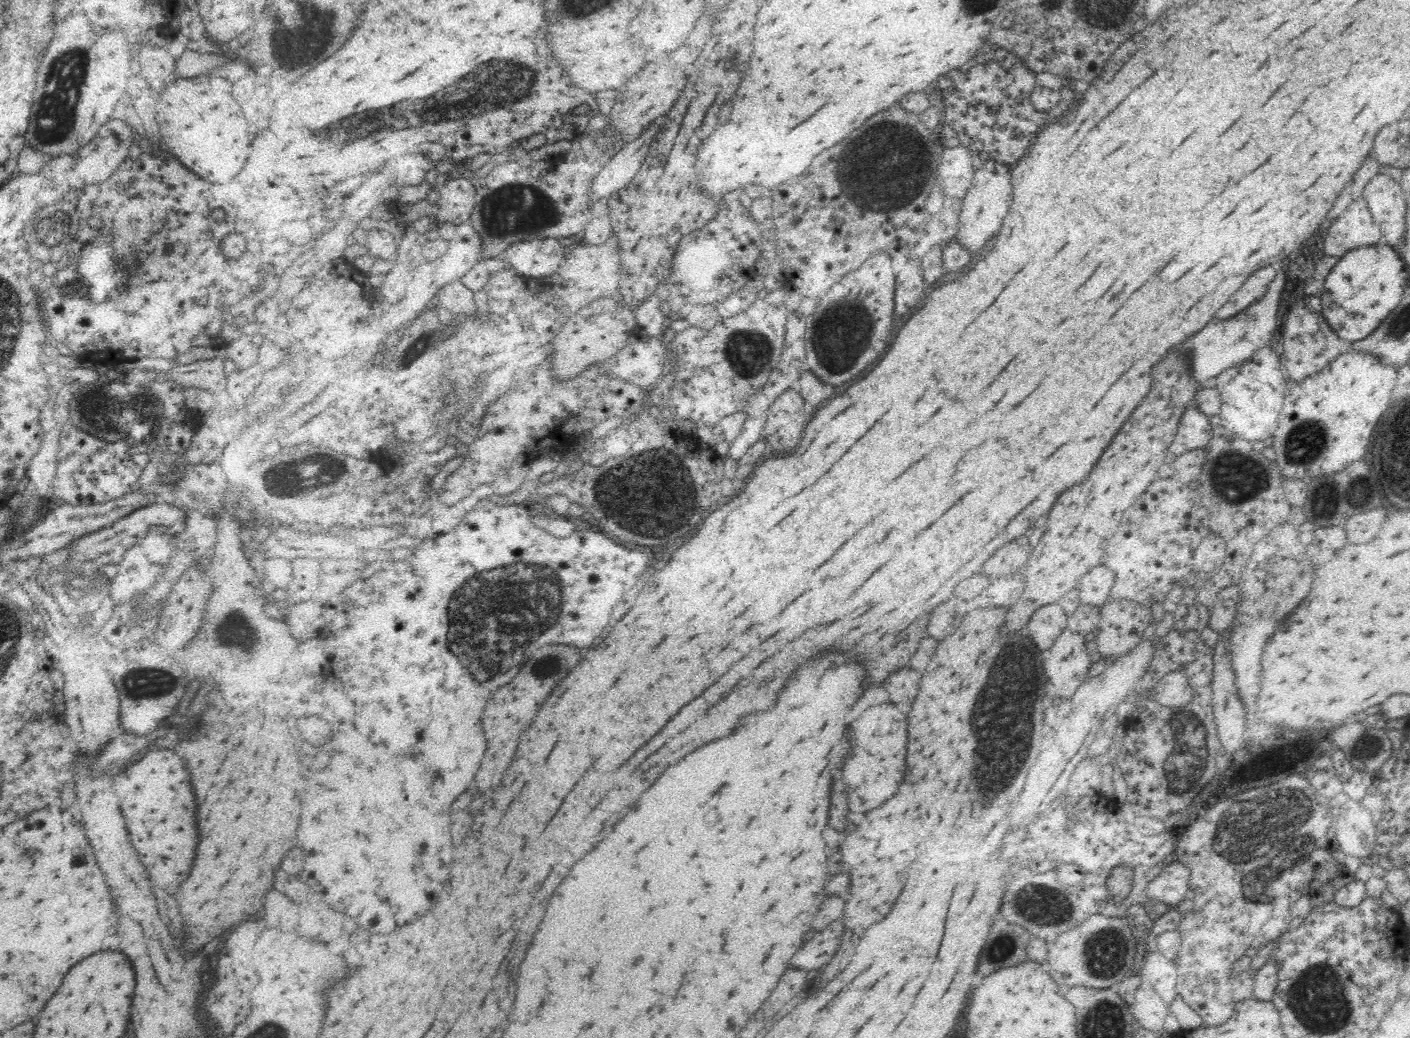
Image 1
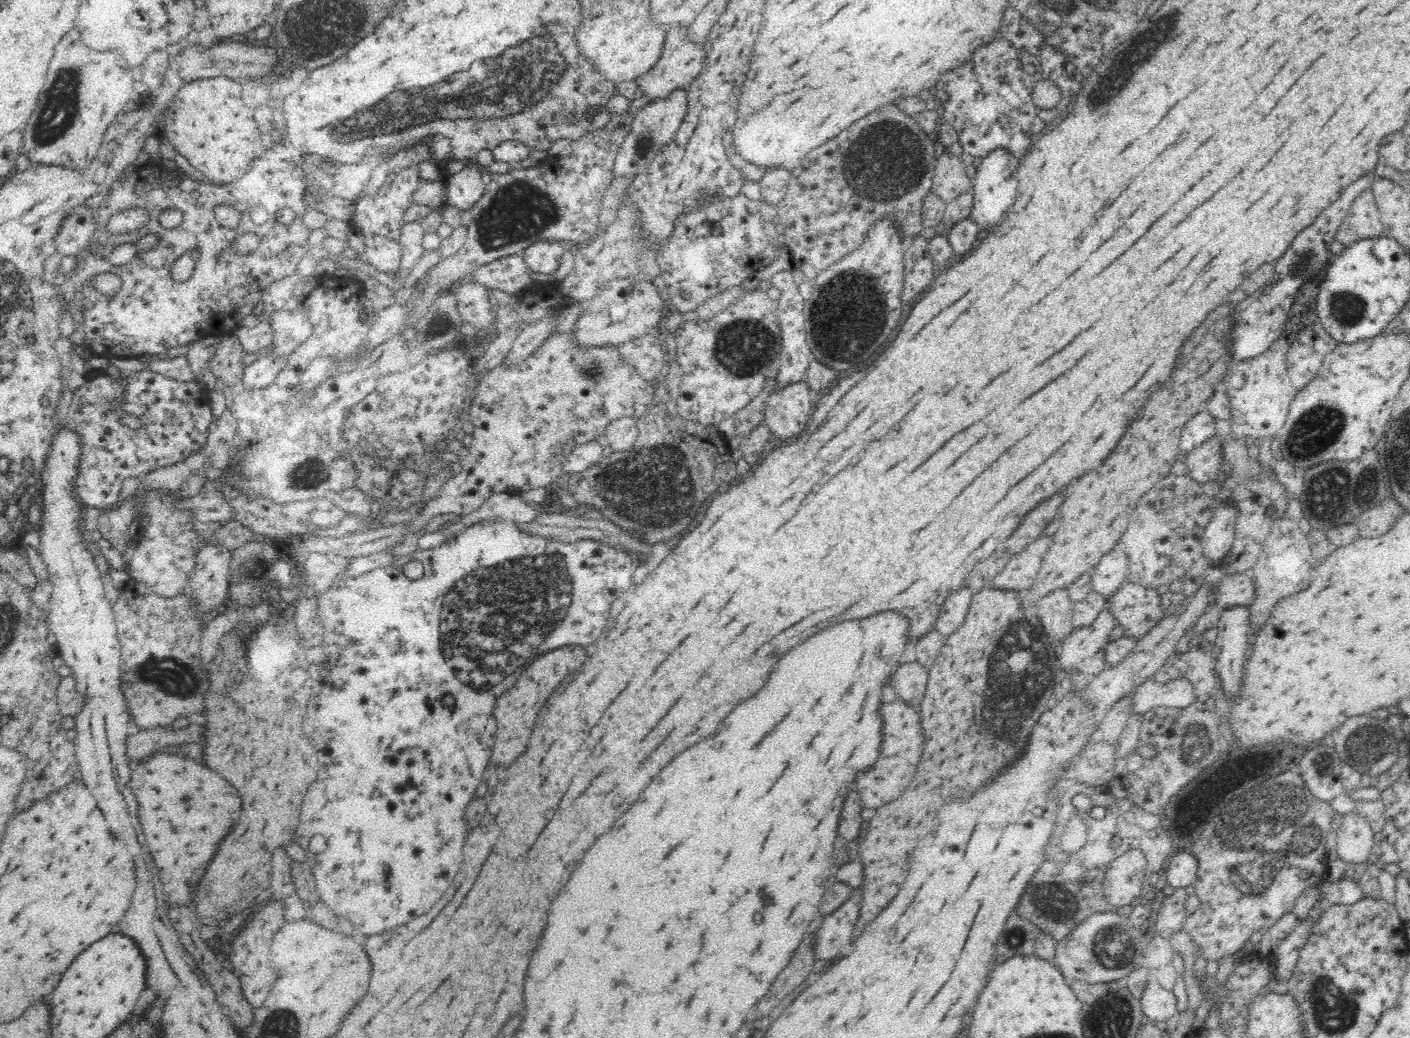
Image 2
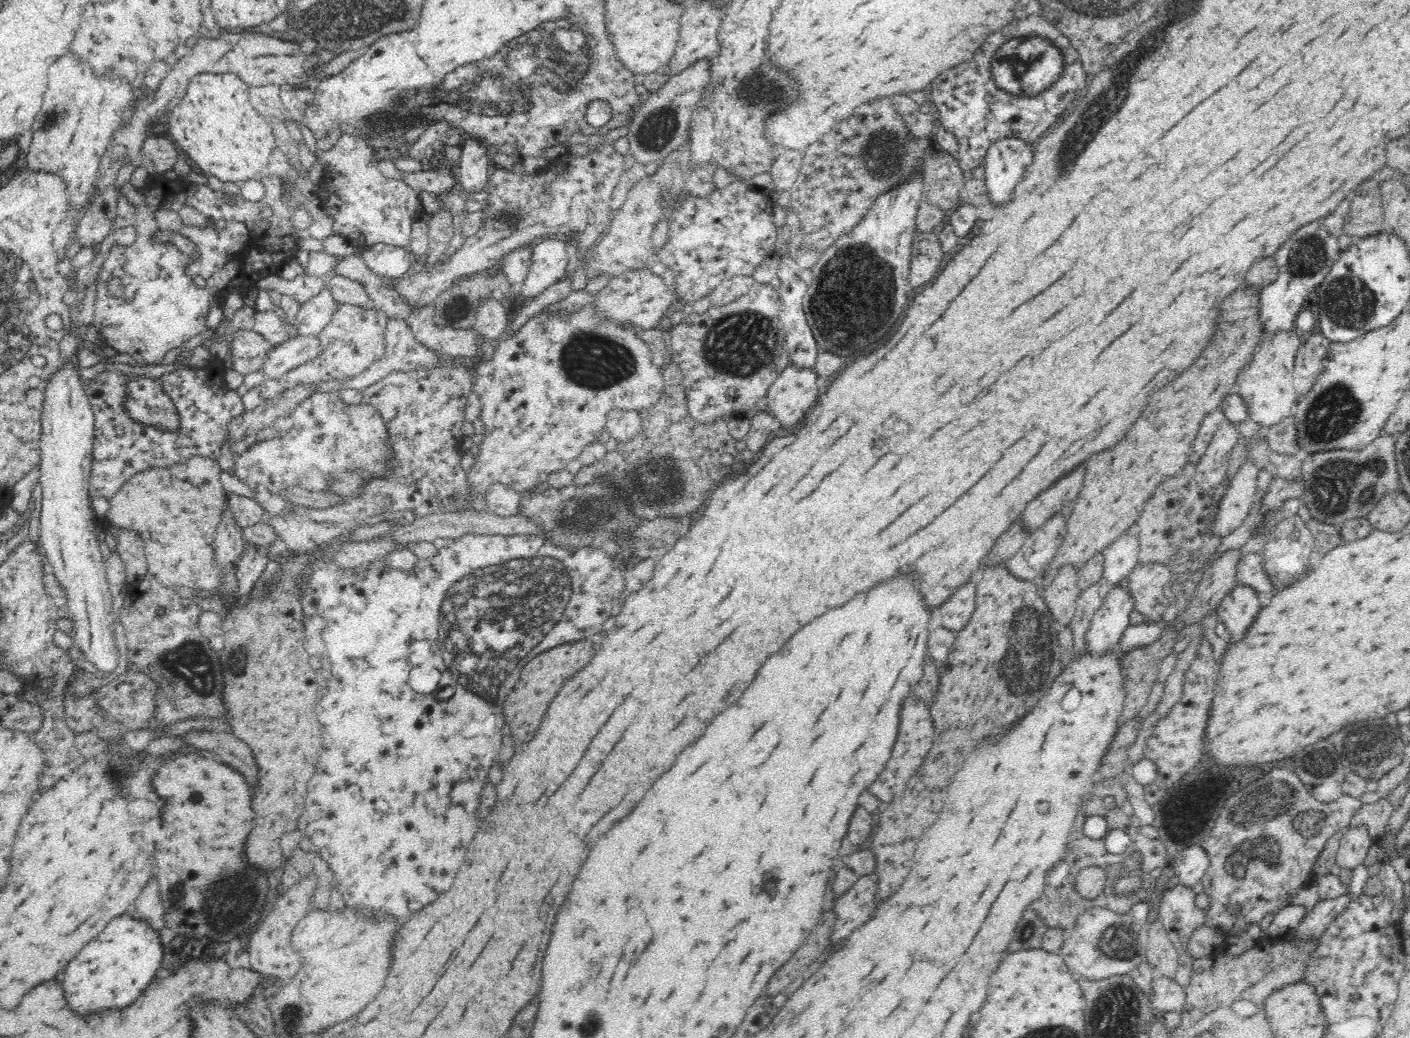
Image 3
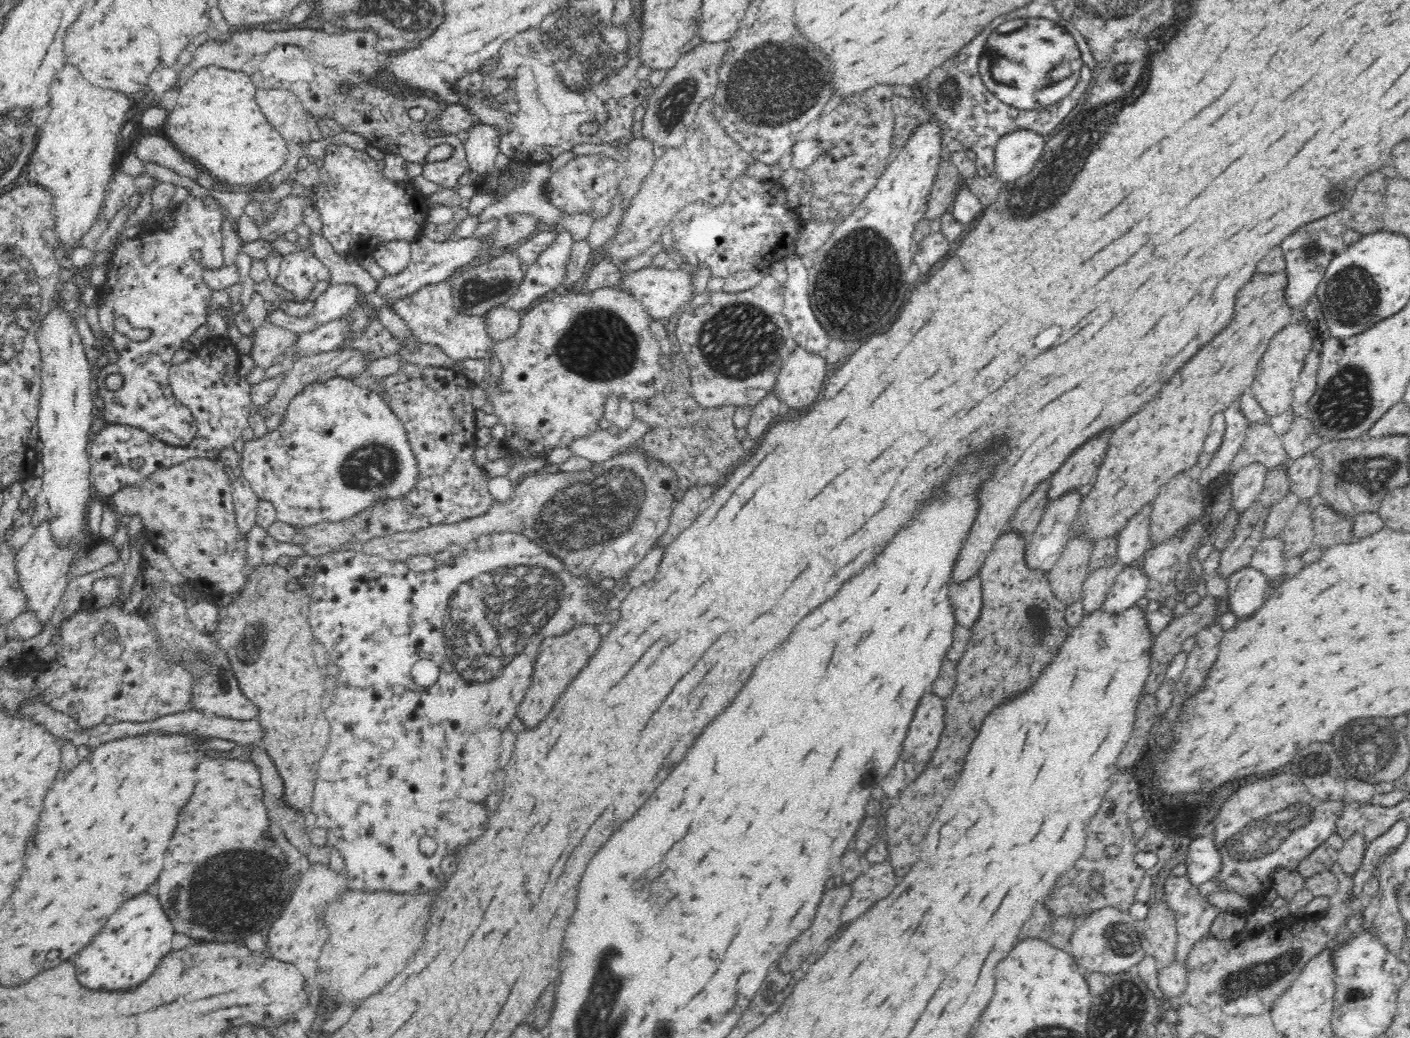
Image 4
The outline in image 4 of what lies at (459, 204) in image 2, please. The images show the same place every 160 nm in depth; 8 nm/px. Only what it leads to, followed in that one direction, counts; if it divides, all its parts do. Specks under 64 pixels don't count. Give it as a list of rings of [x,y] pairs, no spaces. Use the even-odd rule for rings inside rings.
[[[476,123],[463,142],[465,157],[476,179],[488,180],[488,174],[494,168],[496,154],[500,144],[500,132],[492,125]]]

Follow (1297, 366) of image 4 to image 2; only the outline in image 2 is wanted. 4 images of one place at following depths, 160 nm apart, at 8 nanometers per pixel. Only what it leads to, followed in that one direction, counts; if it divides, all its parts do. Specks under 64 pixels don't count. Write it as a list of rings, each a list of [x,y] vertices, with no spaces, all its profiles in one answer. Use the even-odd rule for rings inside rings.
[[[1288,335],[1282,336],[1273,346],[1252,358],[1244,360],[1234,368],[1230,368],[1226,378],[1226,392],[1230,398],[1230,427],[1236,434],[1256,439],[1261,442],[1276,436],[1285,424],[1288,406],[1297,390],[1293,386],[1287,369]]]

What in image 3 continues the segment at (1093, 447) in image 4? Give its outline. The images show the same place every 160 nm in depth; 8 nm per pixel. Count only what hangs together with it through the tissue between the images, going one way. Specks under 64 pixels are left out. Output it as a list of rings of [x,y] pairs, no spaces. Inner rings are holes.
[[[1080,466],[1078,470],[1074,470],[1072,474],[1068,474],[1066,478],[1058,480],[1052,488],[1048,488],[1046,492],[1038,494],[1036,500],[1032,500],[1024,514],[1022,514],[1022,526],[1028,532],[1034,532],[1036,528],[1040,528],[1048,518],[1052,518],[1066,502],[1074,500],[1082,488],[1082,478],[1084,478],[1084,466]]]

